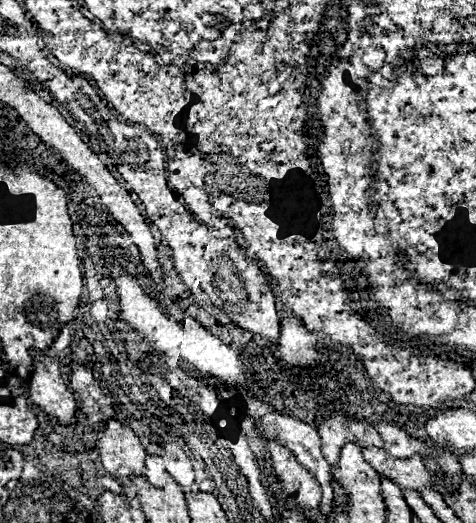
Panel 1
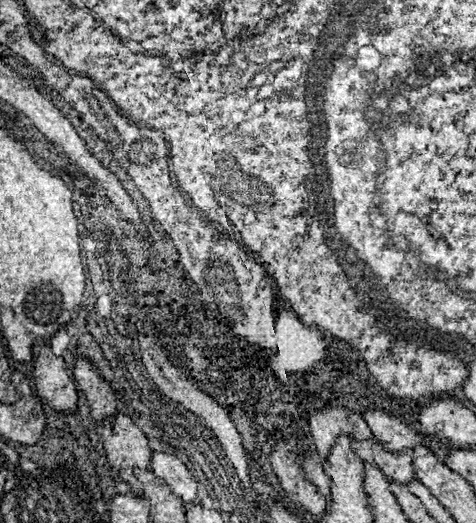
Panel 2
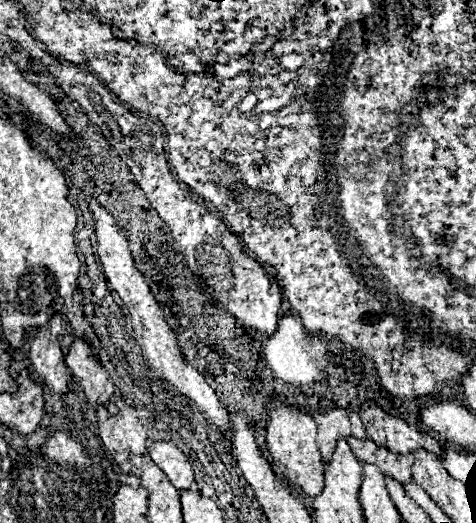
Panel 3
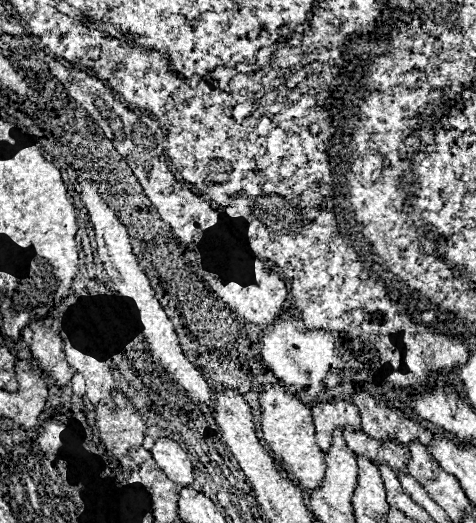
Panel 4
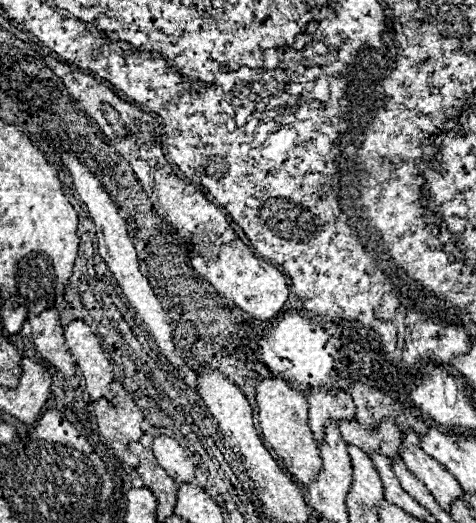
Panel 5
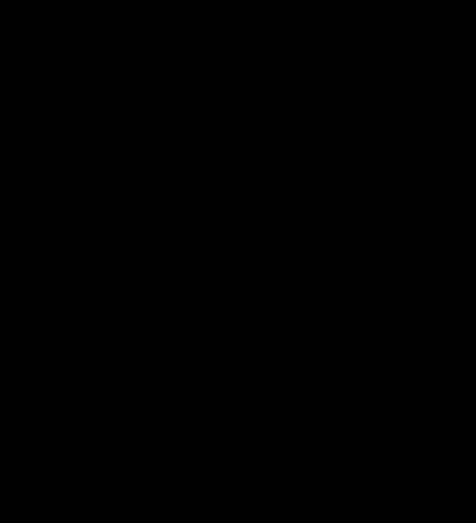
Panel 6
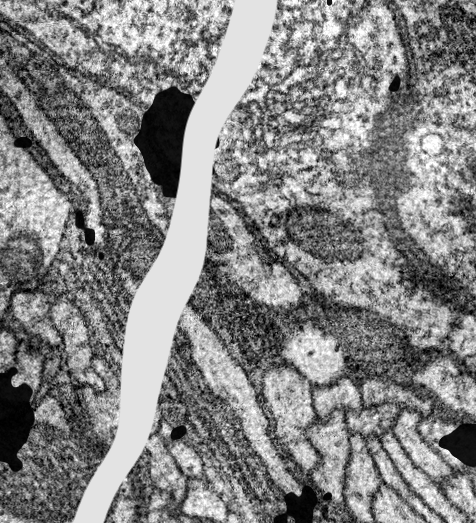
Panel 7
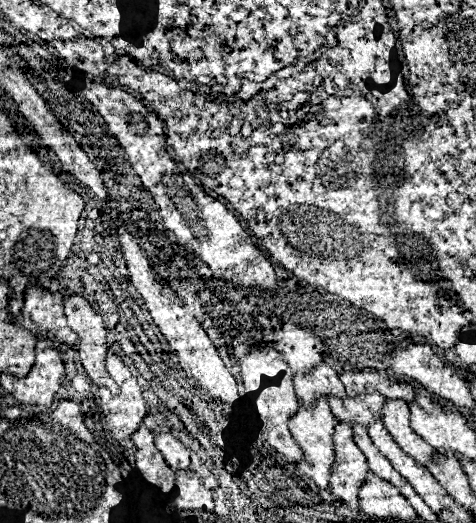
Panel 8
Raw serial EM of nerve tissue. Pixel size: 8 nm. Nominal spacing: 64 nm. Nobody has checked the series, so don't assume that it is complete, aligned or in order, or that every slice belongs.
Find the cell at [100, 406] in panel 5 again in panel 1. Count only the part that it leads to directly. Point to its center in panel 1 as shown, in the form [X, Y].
[120, 448]

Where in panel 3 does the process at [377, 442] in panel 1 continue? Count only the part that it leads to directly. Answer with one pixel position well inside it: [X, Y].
[335, 422]

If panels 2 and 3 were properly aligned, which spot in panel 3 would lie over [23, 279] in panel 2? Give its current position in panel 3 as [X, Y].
[20, 270]

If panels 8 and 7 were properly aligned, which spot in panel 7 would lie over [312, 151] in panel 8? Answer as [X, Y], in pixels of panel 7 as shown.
[323, 155]

